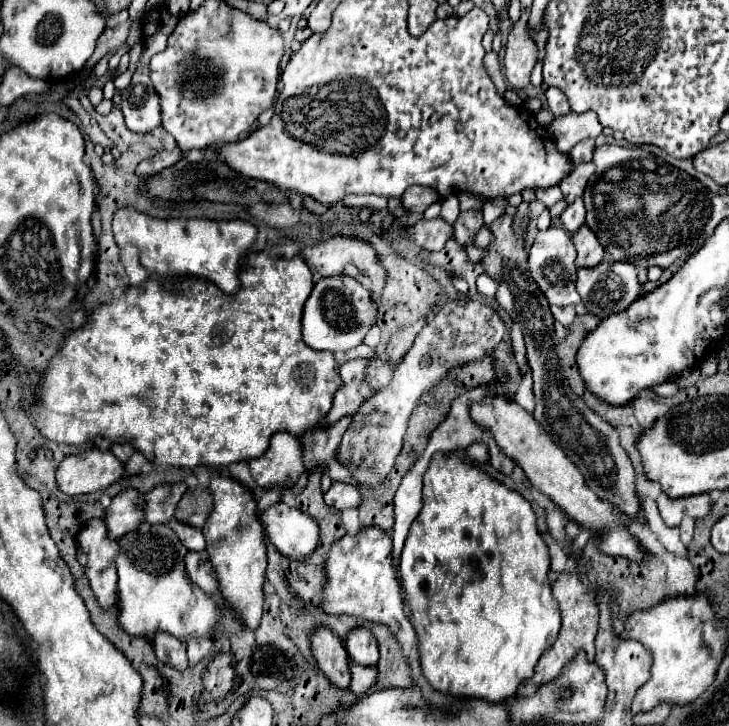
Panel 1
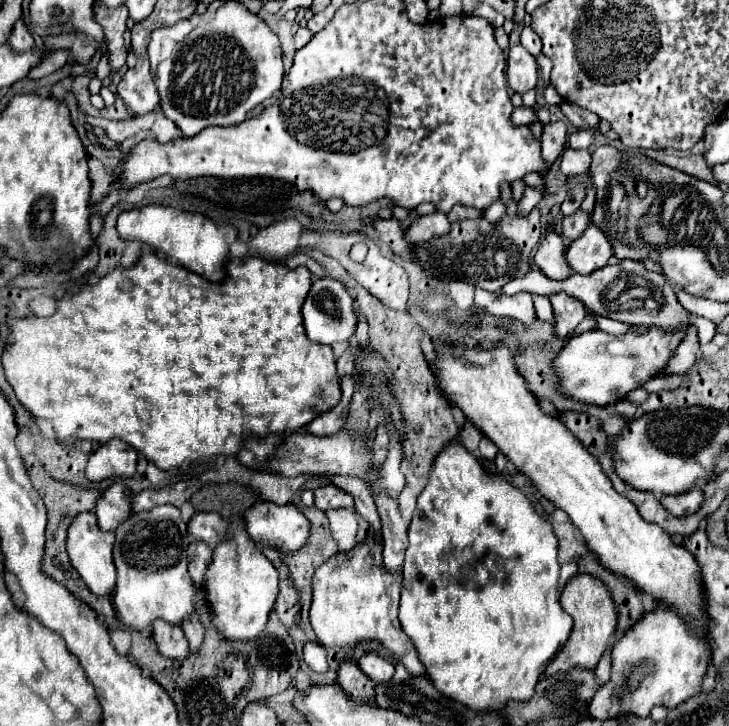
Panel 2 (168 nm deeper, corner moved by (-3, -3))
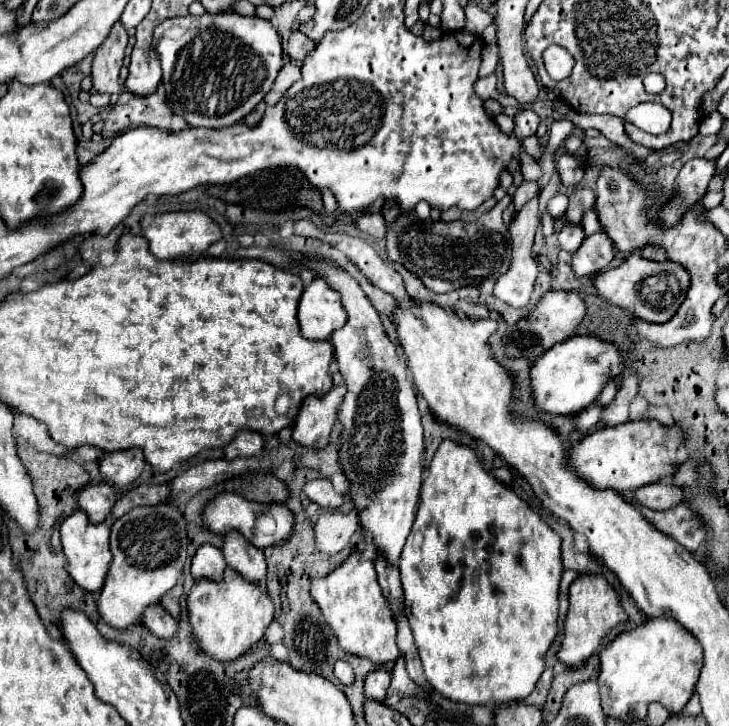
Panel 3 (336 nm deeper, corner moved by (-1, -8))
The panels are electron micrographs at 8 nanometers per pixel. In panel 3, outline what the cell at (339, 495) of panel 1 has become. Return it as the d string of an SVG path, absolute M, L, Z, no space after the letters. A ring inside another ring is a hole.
M328 479L308 481L308 483L304 485L304 495L306 495L312 503L316 503L316 505L320 505L320 507L324 507L324 509L338 509L338 507L342 507L342 503L344 503L342 495L334 491L334 487L332 487L332 483L330 483Z

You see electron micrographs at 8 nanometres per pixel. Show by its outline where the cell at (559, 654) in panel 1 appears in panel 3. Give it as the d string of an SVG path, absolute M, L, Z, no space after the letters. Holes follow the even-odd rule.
M580 575L570 585L570 607L564 619L564 639L556 653L558 661L566 667L580 667L588 661L588 657L598 649L600 641L622 621L626 621L626 613L618 601L614 589L606 583L602 575Z

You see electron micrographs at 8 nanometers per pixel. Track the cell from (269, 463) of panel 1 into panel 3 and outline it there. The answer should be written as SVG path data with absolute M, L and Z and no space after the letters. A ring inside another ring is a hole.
M242 431L224 449L224 457L226 459L234 459L234 457L258 457L262 451L264 451L264 439L262 439L262 435L254 433L254 431Z

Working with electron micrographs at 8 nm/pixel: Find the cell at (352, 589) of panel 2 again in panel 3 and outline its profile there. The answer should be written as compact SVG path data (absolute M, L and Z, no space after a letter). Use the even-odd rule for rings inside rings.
M352 553L326 577L314 579L310 593L320 607L324 621L330 625L330 629L334 629L334 637L344 653L366 657L374 663L388 663L400 657L390 603L378 585L372 561L364 559L362 553Z

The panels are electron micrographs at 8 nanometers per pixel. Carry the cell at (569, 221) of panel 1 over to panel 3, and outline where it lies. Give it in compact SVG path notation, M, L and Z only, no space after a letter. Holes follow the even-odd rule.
M566 223L564 227L562 227L562 231L558 233L558 241L560 241L560 247L562 249L566 249L566 251L570 251L570 253L574 253L580 245L582 245L582 241L584 241L584 229L582 229L582 225L578 223L578 225L572 225L572 223Z

